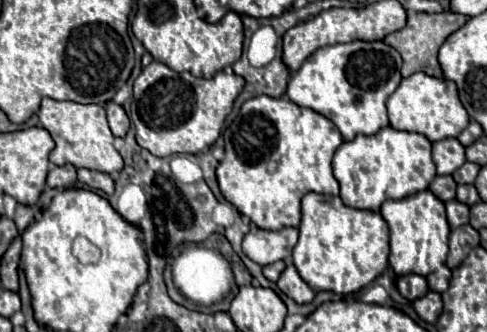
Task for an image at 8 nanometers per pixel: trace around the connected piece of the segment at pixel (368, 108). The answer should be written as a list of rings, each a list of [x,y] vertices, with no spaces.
[[[352,41],[344,45],[330,45],[312,53],[304,65],[288,79],[286,95],[300,107],[314,109],[330,119],[342,133],[344,141],[356,135],[374,135],[388,127],[386,101],[400,85],[400,53],[384,41]]]

